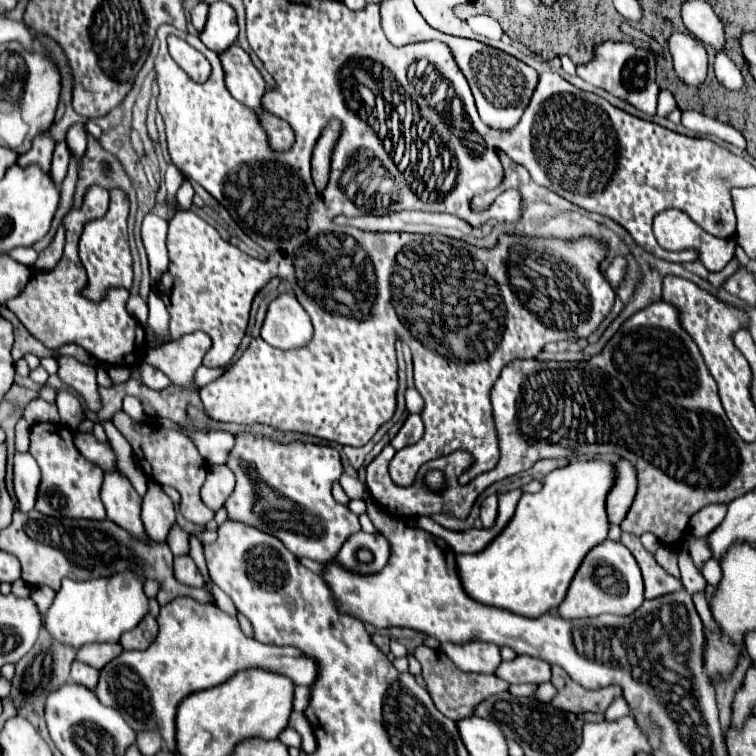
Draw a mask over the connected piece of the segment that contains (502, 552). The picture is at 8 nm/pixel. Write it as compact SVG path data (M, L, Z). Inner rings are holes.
M575 459L550 471L538 493L520 497L516 513L500 537L480 553L456 557L464 591L484 605L496 605L524 617L540 617L556 609L584 555L608 537L606 495L614 487L614 479L614 463L600 459Z

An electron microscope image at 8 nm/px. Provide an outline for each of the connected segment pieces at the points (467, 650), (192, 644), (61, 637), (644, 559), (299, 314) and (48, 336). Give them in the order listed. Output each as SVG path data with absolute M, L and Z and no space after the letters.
M470 641L464 645L444 643L440 649L454 661L454 665L460 671L492 675L496 667L502 663L500 647L494 643L484 643L484 641Z
M178 597L160 609L158 625L160 625L160 633L146 651L122 651L116 659L104 665L104 669L100 671L96 695L100 703L104 703L106 707L116 707L116 711L120 711L124 721L136 733L148 729L160 729L160 735L170 753L176 753L176 721L174 721L176 709L186 695L192 695L200 689L216 687L246 667L264 667L268 671L282 673L290 677L294 685L312 685L318 679L318 663L312 657L306 657L296 647L266 645L266 643L258 643L252 637L246 637L236 617L220 611L216 605L198 603L188 597Z
M124 571L124 575L112 575L108 579L64 579L54 603L46 613L46 629L54 641L74 649L86 643L116 643L124 631L132 631L132 627L136 627L148 613L148 599L142 591L142 585L144 579L136 579L132 571Z
M622 533L622 543L632 551L640 571L642 571L642 579L644 579L644 597L646 599L656 599L656 597L662 597L666 593L672 593L672 591L680 591L682 589L682 583L668 575L658 563L656 559L642 547L640 543L640 537L636 535L628 535L628 533Z
M280 293L266 311L262 339L276 349L296 349L312 339L312 323L294 293Z
M96 185L90 187L82 206L74 207L64 219L66 247L62 261L58 261L54 271L36 273L18 297L8 299L6 307L22 321L22 325L30 331L30 335L34 335L48 349L58 349L60 345L76 343L84 347L90 355L94 355L100 363L132 369L144 361L146 333L142 325L136 323L136 319L126 309L130 292L124 288L111 288L98 303L84 299L80 295L80 291L86 287L88 281L84 265L80 263L80 257L76 257L80 231L87 222L103 217L108 207L109 191Z

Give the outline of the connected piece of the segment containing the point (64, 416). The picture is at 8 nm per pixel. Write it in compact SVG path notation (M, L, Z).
M58 391L58 395L56 395L56 407L60 411L60 421L66 427L70 427L72 431L76 431L76 427L84 419L84 411L82 411L82 405L80 405L78 397L68 393L68 391Z

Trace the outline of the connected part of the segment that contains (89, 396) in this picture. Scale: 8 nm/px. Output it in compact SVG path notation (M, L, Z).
M58 357L60 379L69 388L78 391L85 399L88 410L98 412L102 406L98 393L97 371L92 365L84 365L72 357Z

